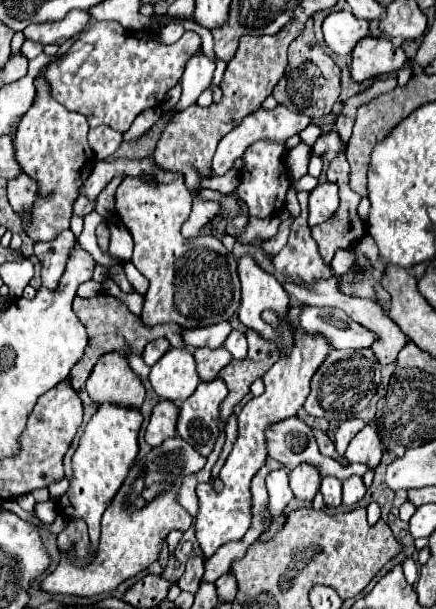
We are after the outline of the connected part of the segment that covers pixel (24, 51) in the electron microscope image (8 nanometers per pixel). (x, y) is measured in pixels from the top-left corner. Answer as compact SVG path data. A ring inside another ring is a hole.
M25 41L21 47L21 55L25 55L27 59L35 59L39 53L43 53L43 45L35 43L35 41Z

